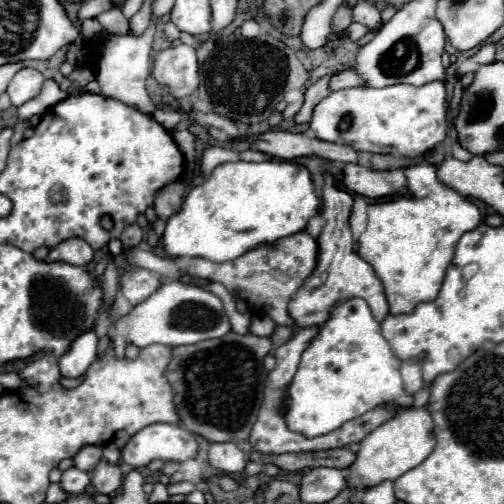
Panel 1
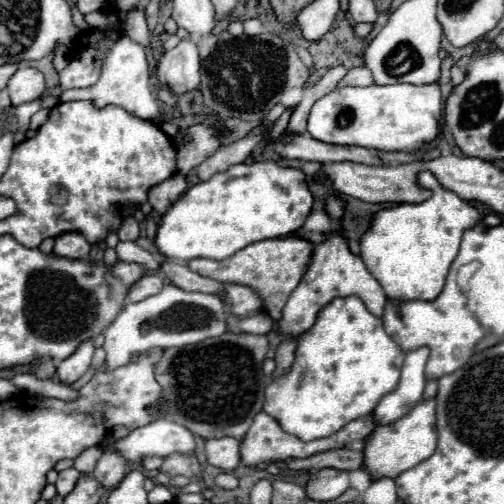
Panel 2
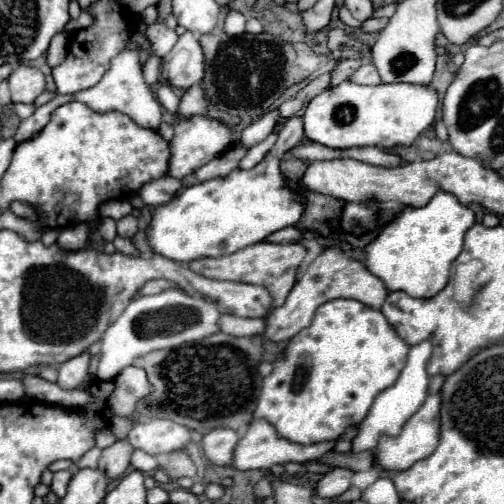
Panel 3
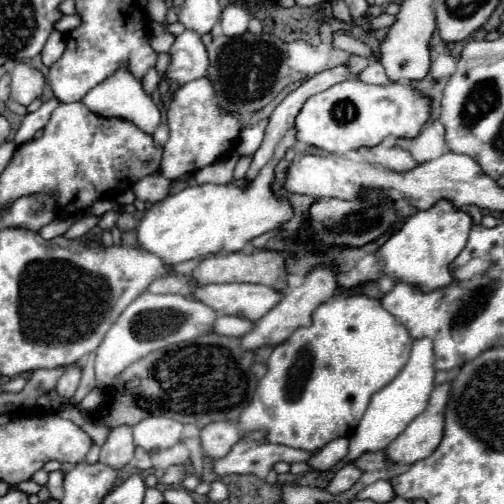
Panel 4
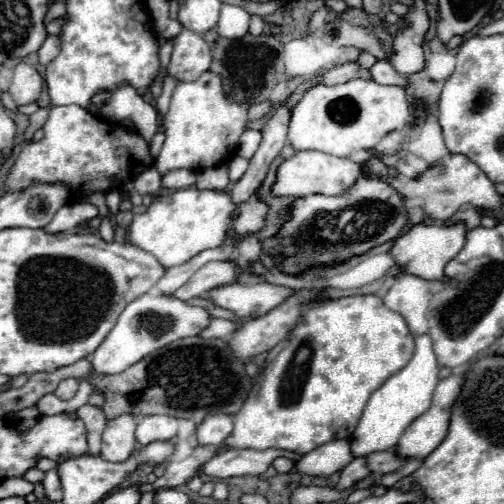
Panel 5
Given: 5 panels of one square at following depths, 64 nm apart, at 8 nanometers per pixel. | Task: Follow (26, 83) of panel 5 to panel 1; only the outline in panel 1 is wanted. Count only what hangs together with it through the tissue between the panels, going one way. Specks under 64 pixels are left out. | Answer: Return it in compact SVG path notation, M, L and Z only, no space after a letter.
M22 68L8 84L8 96L14 106L22 106L24 102L32 100L42 90L44 76L34 68Z

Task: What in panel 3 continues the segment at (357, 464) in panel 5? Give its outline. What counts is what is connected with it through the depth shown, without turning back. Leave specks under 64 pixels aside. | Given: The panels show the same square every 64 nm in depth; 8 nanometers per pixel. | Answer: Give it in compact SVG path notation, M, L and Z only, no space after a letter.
M334 468L318 482L316 494L322 498L336 498L350 488L352 476L354 476L354 472L348 468Z

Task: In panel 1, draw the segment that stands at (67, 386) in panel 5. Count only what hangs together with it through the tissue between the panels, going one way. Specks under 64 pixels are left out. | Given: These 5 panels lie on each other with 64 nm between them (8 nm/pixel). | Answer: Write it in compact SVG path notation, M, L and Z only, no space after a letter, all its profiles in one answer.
M88 330L86 334L78 336L74 344L70 346L70 350L58 362L60 374L64 378L80 378L88 370L88 366L94 362L96 346L98 346L98 338L94 330Z

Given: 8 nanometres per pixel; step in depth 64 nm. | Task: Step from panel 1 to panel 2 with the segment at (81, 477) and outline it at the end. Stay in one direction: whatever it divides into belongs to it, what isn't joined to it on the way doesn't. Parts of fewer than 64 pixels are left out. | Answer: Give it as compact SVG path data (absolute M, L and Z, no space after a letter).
M70 468L70 470L64 470L64 472L60 472L58 474L58 480L56 480L56 492L60 494L60 496L66 496L66 494L70 494L72 492L72 488L74 488L74 484L78 482L78 478L80 478L80 472L76 470L76 468Z

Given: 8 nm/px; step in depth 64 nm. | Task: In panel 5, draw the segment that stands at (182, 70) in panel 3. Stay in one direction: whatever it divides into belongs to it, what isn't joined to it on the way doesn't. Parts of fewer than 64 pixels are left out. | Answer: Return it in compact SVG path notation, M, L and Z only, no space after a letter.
M184 28L174 38L174 52L168 64L168 74L176 80L192 82L210 68L210 62L212 62L210 44L200 34L194 34Z

